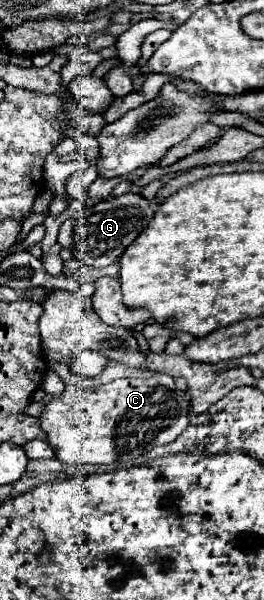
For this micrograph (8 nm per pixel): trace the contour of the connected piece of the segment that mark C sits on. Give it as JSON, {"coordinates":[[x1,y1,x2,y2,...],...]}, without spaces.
{"coordinates":[[156,372,150,378,120,378,102,386,92,386,88,378,80,384,66,386,66,390,48,400,42,414,38,416,40,428,46,432,46,442,52,446,56,458,66,464,112,464,112,462,128,462,146,454,154,446,170,444,178,438,188,422,186,410,190,410,190,402,186,400,186,392,176,390,174,378]]}

